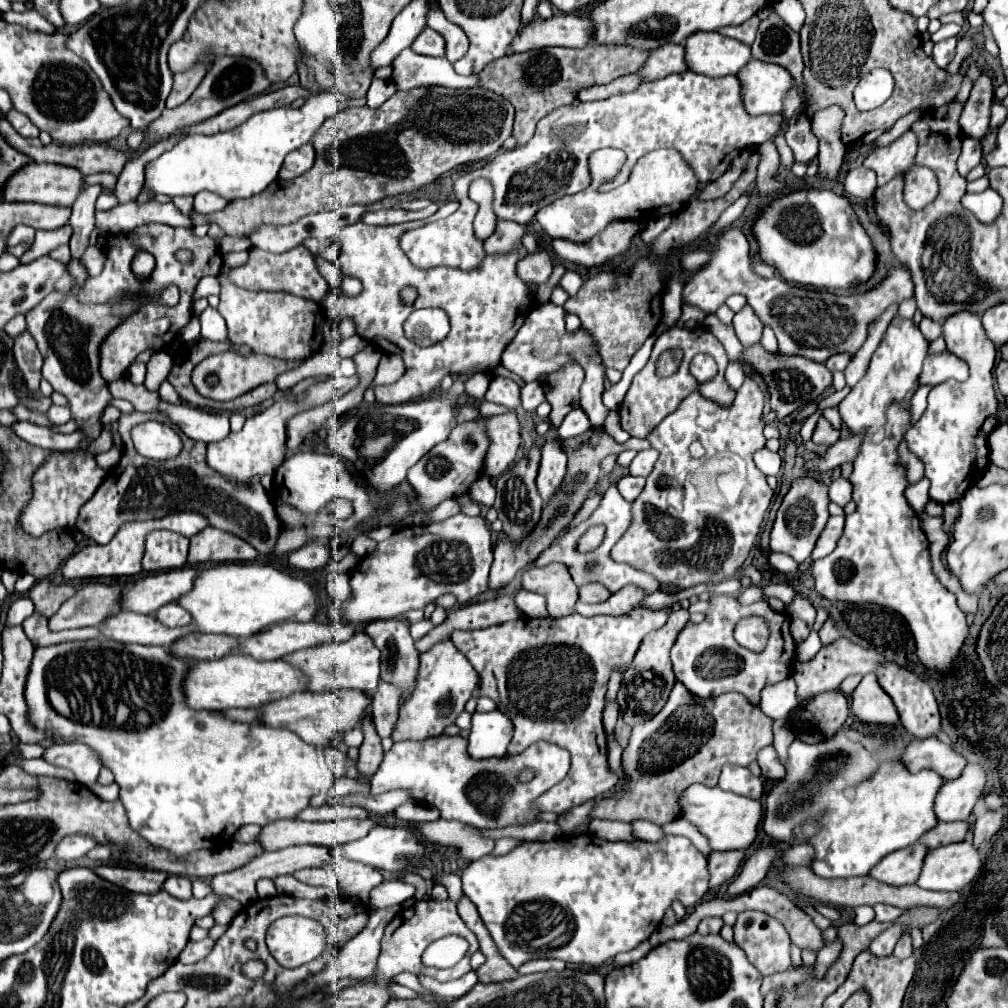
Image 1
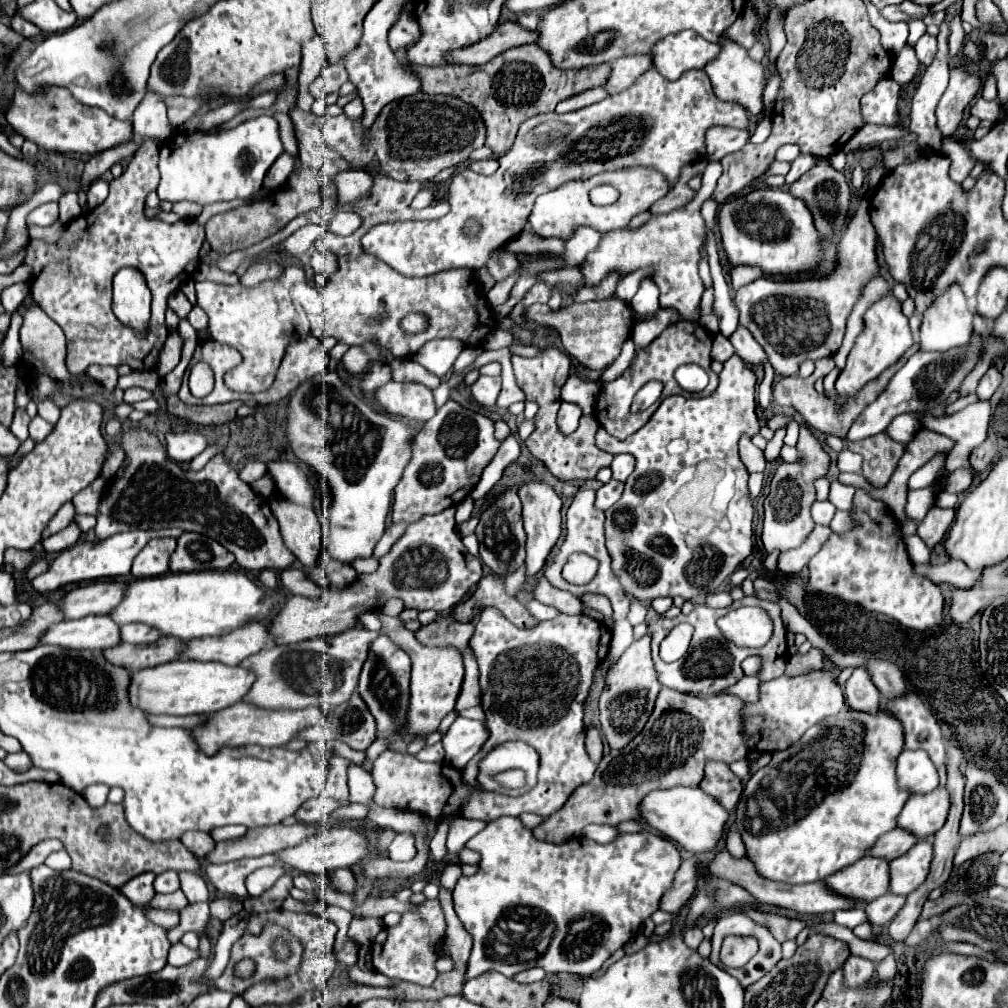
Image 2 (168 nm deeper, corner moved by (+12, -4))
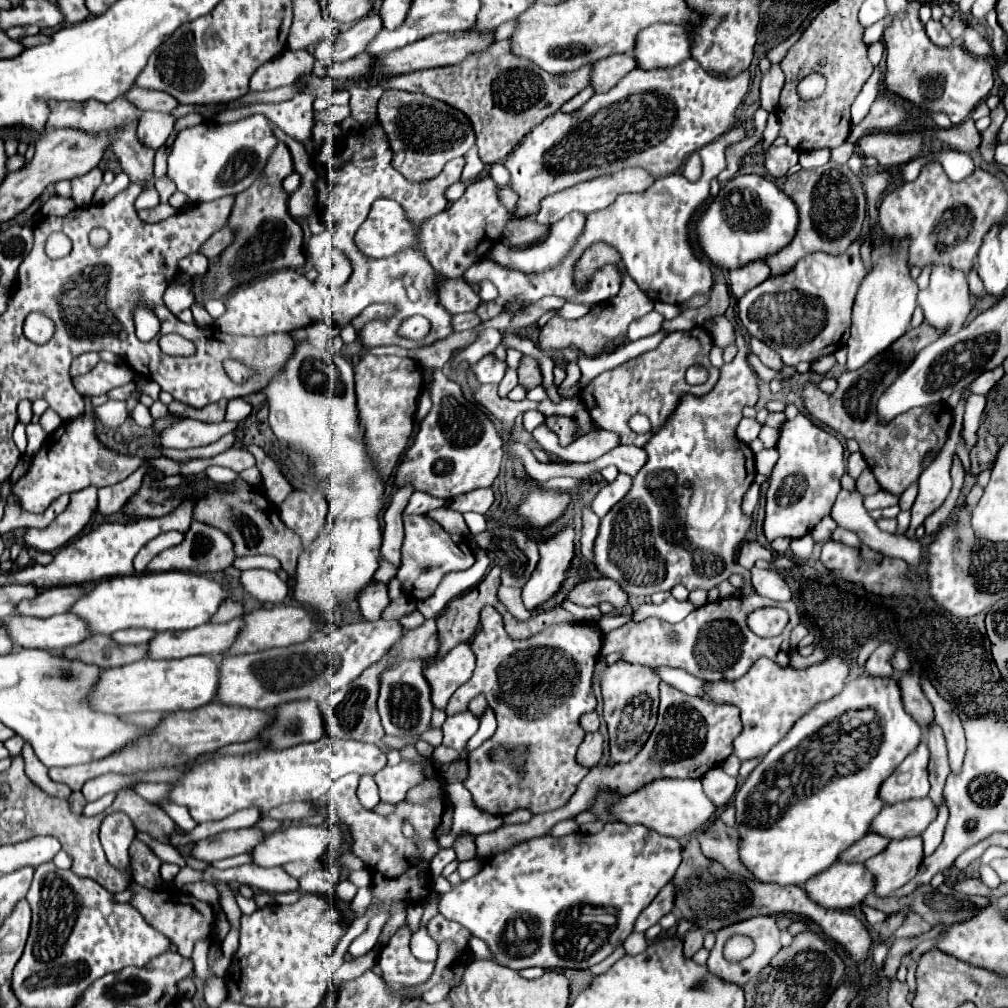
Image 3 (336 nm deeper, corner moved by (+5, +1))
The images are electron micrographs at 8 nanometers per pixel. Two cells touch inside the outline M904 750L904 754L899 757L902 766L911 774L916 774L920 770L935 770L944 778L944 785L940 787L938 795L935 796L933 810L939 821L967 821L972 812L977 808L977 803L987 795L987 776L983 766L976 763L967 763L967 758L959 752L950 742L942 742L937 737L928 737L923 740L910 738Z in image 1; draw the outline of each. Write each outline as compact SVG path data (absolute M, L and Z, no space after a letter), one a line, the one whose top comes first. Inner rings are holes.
M928 737L923 740L910 738L899 757L902 766L911 774L920 770L935 770L944 781L949 781L962 774L967 765L967 758L950 742L942 742L937 737Z
M967 763L960 776L945 781L935 796L933 807L939 821L967 821L977 803L988 793L986 777L983 766Z

